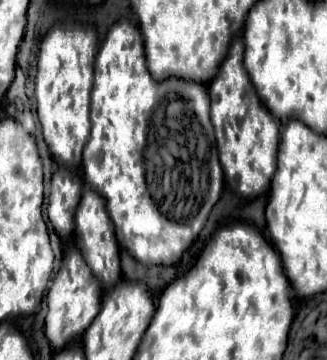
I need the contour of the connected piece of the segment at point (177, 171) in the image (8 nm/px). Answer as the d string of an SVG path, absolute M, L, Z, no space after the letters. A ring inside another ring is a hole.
M122 18L110 28L94 64L90 122L92 132L82 154L84 180L106 200L106 210L114 222L118 242L136 262L146 266L176 266L200 236L224 186L218 148L214 148L208 90L202 84L180 78L156 82L146 70L140 30Z

